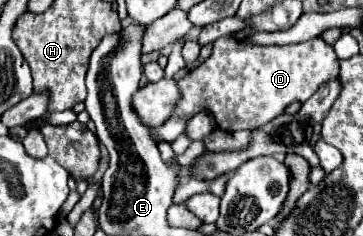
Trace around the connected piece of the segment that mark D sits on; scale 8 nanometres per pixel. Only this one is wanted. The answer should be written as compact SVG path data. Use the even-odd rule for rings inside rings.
M228 34L214 42L212 54L204 64L188 72L184 78L176 80L180 90L180 100L172 116L190 120L198 112L210 112L220 130L254 130L274 120L276 116L280 116L288 104L306 102L324 82L338 78L338 70L340 70L340 64L338 64L336 52L322 38L314 38L314 40L290 44L290 46L256 46L256 44L244 44Z

